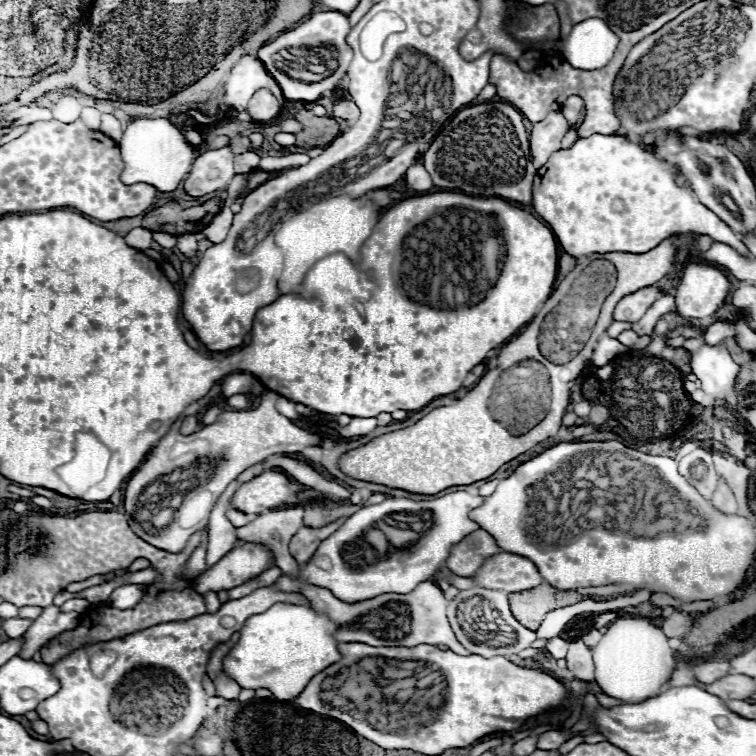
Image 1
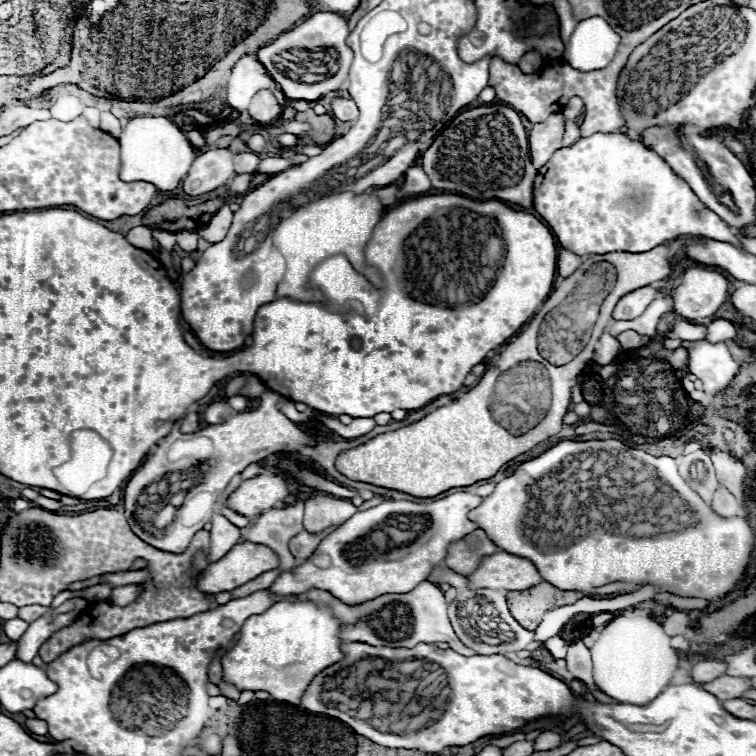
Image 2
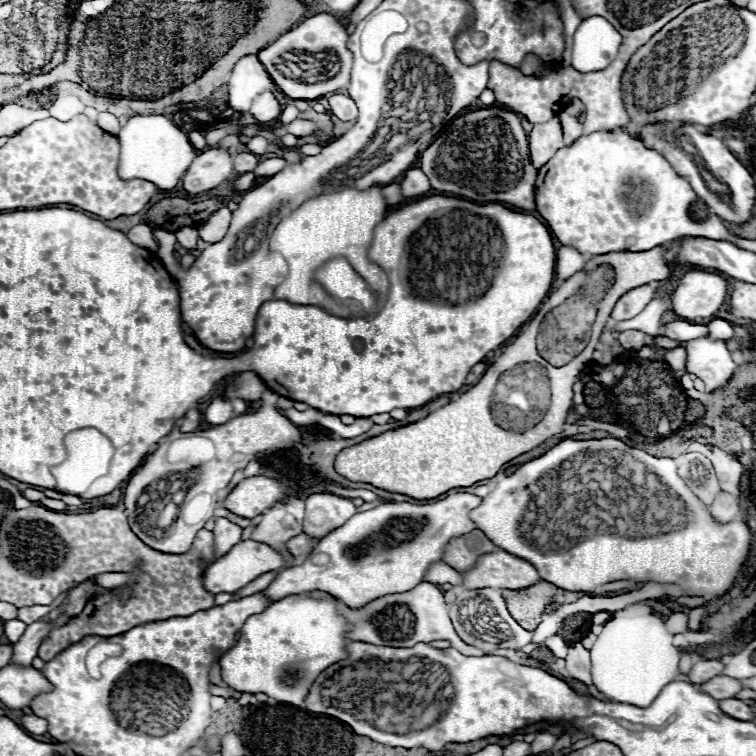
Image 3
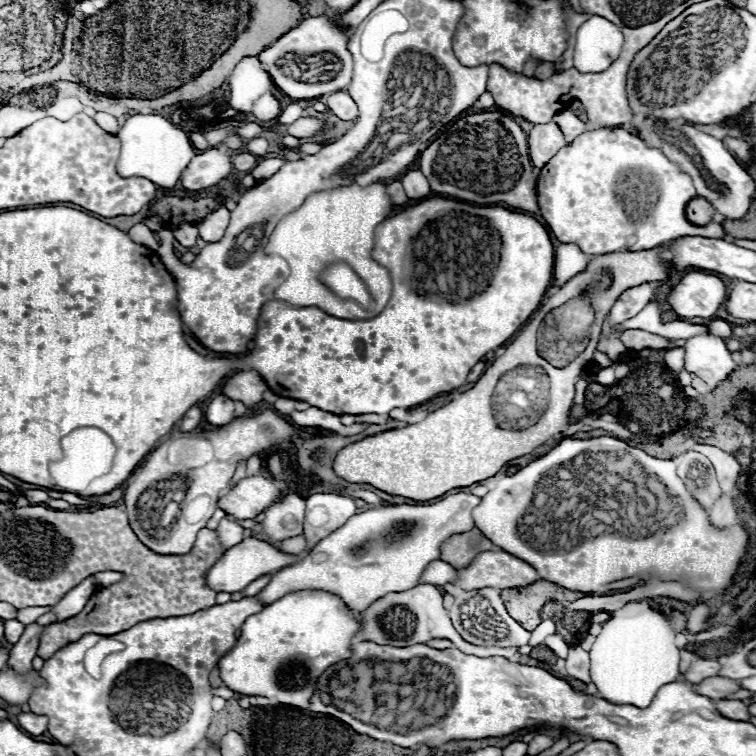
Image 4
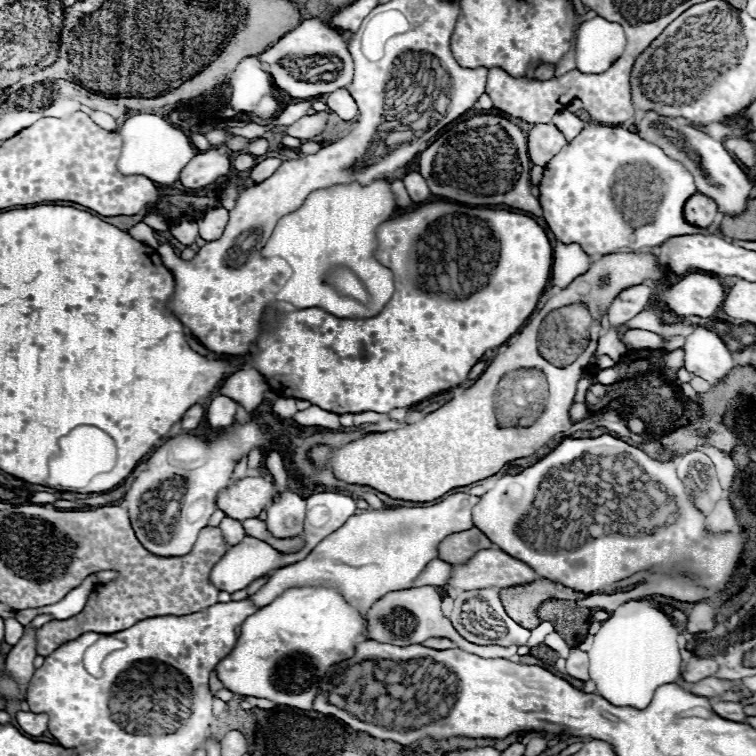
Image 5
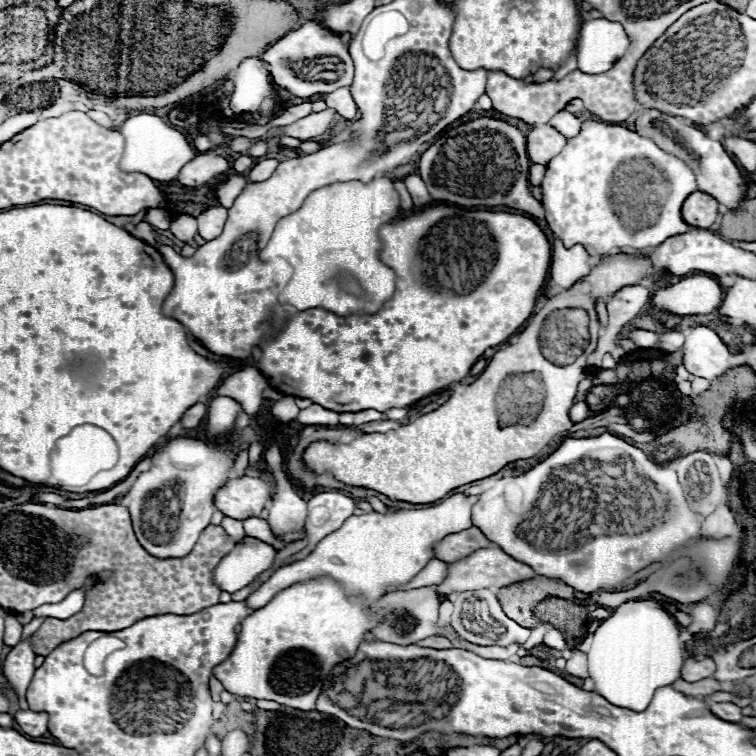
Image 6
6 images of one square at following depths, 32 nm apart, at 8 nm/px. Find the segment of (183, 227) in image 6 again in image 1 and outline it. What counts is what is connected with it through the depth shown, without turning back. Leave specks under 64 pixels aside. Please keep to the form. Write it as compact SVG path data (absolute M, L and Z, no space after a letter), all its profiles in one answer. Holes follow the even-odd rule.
M186 232L186 234L180 234L178 236L178 248L180 248L180 252L184 252L188 258L194 258L196 256L196 234L190 234L190 232Z

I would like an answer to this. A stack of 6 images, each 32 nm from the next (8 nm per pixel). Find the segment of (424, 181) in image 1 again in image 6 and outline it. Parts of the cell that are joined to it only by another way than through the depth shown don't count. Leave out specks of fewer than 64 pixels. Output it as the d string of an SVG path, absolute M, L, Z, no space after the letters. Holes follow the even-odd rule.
M410 174L404 178L404 184L408 188L408 192L412 194L412 200L414 200L414 206L416 208L424 208L424 206L430 206L432 200L430 200L430 194L426 192L426 186L422 184L422 178L418 174Z

